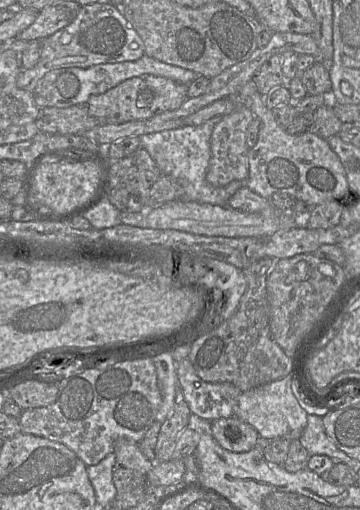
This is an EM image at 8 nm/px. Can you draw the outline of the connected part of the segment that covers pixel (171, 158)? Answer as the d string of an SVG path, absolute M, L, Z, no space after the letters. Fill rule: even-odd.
M203 124L146 134L140 137L140 147L149 153L164 174L177 179L183 185L182 200L227 206L229 199L242 187L242 184L239 181L233 181L222 187L208 184L206 175L211 157L210 141L213 128L214 125Z

